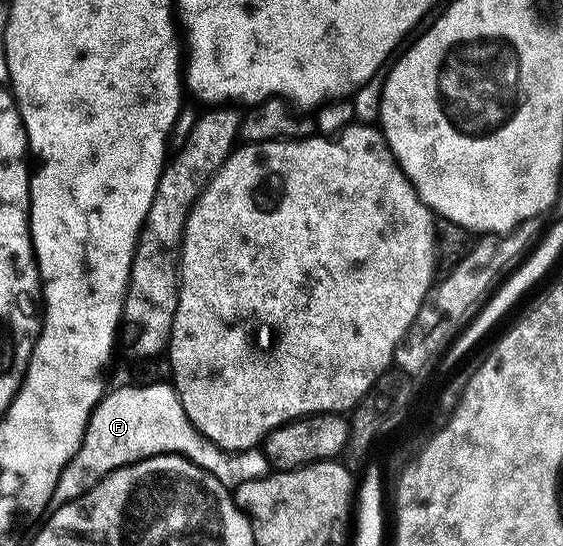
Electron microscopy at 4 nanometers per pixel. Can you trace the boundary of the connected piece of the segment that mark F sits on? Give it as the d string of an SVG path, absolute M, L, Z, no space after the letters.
M172 383L130 384L130 388L106 391L93 408L75 458L71 458L63 474L59 474L53 495L54 505L60 506L79 498L116 468L166 454L186 456L192 464L207 470L223 487L230 490L236 490L243 482L269 475L271 465L260 447L242 452L224 452L218 444L201 435L200 430L187 418L183 402L179 402Z

